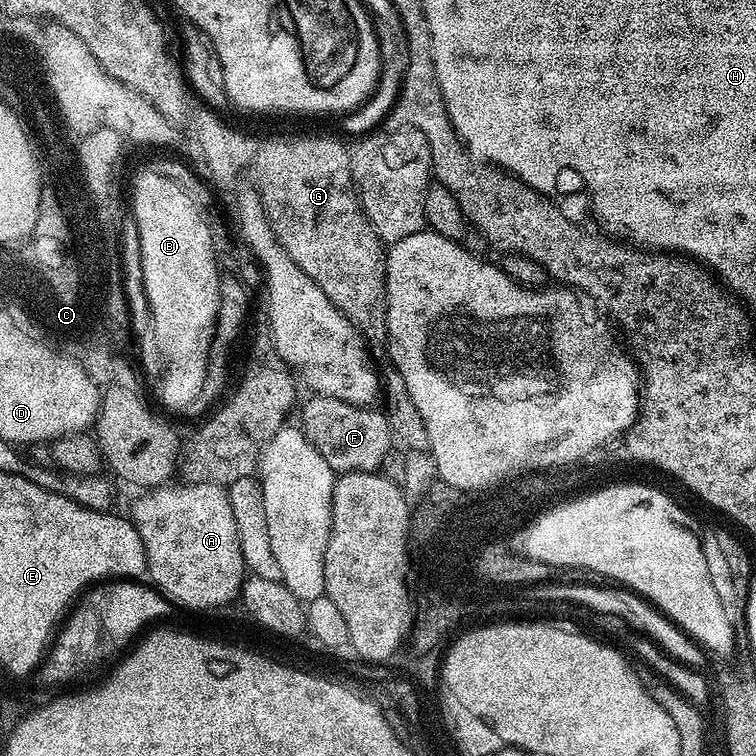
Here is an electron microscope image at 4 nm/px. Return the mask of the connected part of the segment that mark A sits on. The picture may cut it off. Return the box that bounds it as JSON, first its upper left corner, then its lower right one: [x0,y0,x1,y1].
[130,484,246,606]

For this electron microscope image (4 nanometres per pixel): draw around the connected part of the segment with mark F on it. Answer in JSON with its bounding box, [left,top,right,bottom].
[298,395,391,474]

